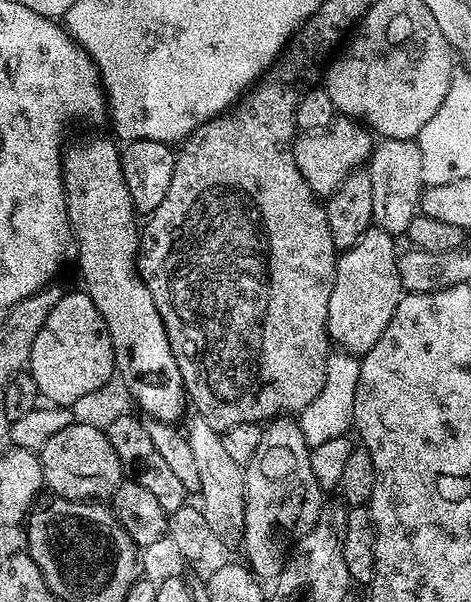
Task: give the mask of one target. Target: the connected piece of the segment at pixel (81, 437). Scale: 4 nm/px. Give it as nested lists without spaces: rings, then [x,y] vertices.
[[[74,421],[71,426],[54,432],[38,453],[44,486],[52,489],[51,493],[58,498],[69,498],[75,502],[108,500],[125,477],[118,452],[110,448],[107,433],[98,427],[91,427],[90,424]]]

